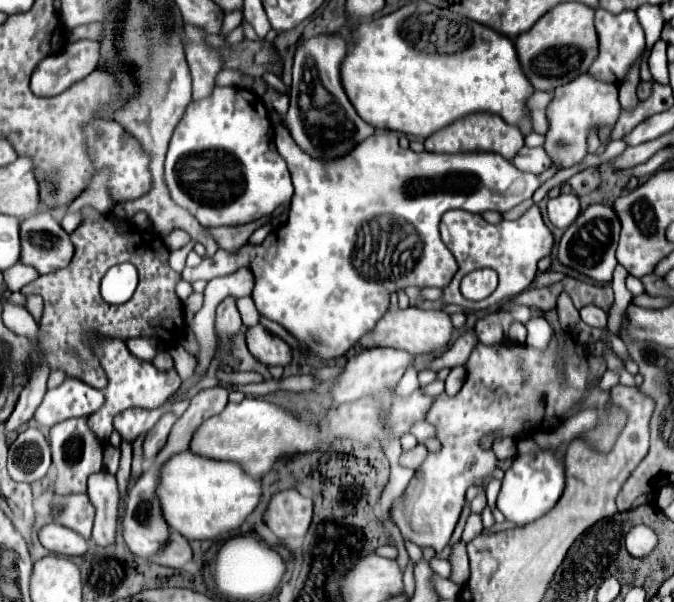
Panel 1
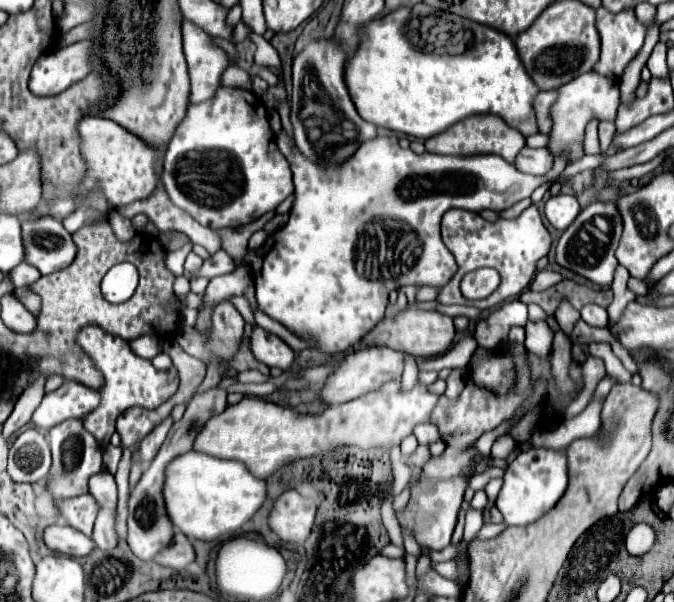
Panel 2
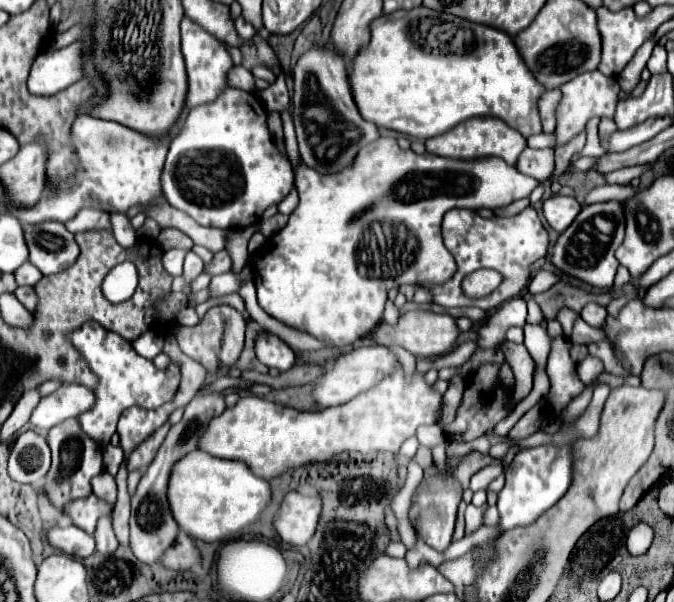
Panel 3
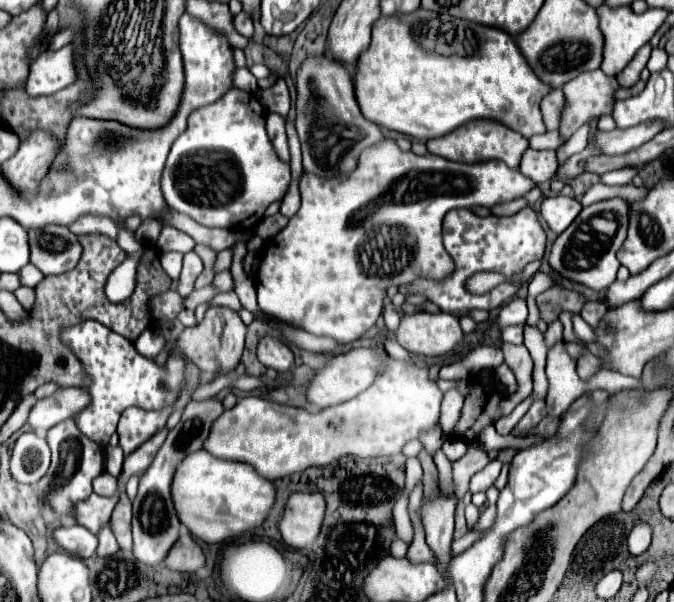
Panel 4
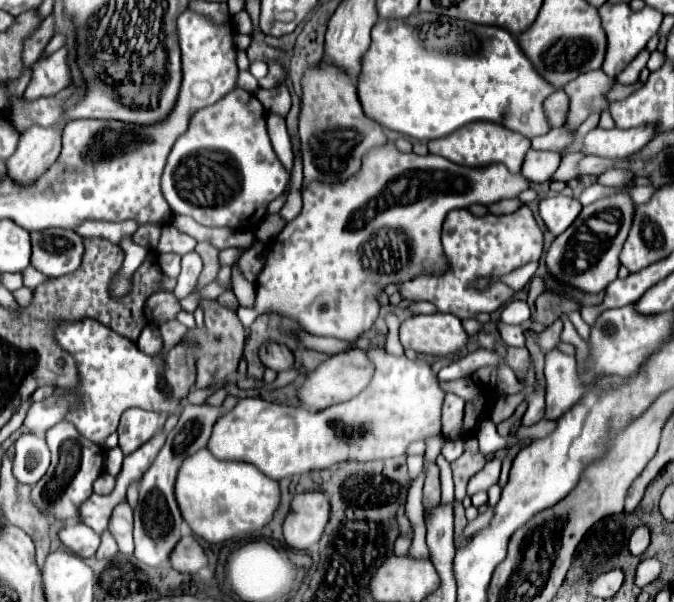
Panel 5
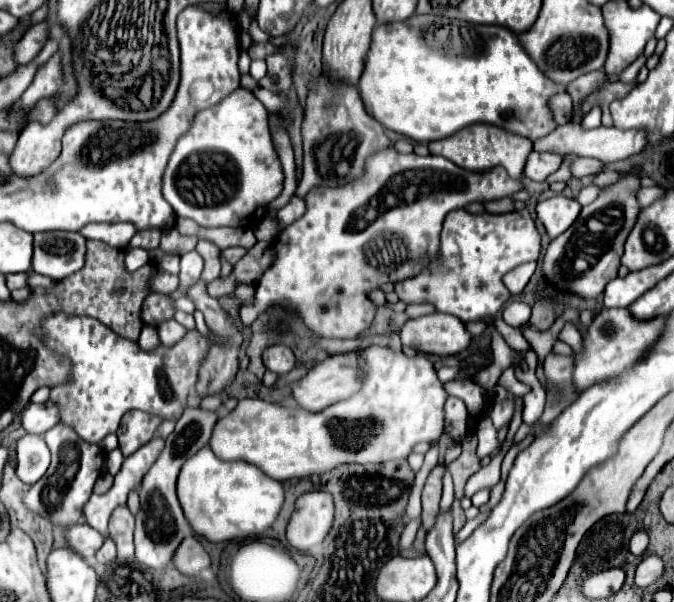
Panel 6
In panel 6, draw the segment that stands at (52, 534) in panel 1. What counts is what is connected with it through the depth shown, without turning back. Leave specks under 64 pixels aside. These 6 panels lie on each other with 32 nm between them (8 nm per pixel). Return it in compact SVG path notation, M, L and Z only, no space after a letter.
M84 522L68 526L64 532L64 538L68 542L68 548L72 548L82 558L92 558L104 542L104 536Z

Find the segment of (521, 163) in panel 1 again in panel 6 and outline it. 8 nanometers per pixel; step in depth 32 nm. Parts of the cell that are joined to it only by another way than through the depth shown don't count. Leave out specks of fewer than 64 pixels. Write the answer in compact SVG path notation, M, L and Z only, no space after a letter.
M530 152L526 166L524 166L524 176L536 182L544 182L552 172L556 172L562 164L562 156L556 156L552 152Z

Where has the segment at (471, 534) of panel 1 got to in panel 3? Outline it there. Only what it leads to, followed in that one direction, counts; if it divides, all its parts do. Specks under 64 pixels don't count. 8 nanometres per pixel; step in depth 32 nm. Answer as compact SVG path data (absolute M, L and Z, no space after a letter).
M472 504L467 506L465 512L466 535L475 532L481 527L483 513L481 508L472 506Z

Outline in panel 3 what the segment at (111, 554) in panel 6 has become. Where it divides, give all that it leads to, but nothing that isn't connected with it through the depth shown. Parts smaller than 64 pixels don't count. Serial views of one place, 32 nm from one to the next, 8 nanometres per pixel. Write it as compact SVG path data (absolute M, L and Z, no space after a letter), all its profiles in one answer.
M106 514L98 520L94 540L96 540L96 550L98 552L110 554L118 548L118 540L116 540L114 530L112 530L112 516L110 514Z

